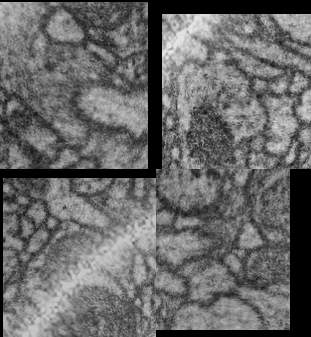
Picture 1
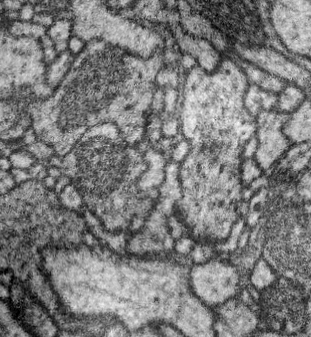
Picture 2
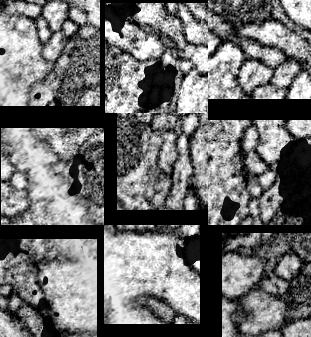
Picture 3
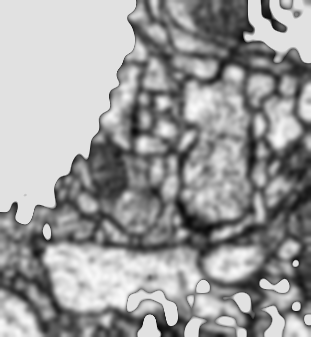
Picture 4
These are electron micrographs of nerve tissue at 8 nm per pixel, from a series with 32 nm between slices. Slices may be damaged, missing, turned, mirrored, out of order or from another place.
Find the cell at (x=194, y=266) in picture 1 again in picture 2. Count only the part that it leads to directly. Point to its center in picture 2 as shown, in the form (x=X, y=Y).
(x=233, y=323)

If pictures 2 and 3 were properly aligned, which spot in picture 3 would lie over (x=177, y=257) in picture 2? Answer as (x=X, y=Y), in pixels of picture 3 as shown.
(x=168, y=231)

